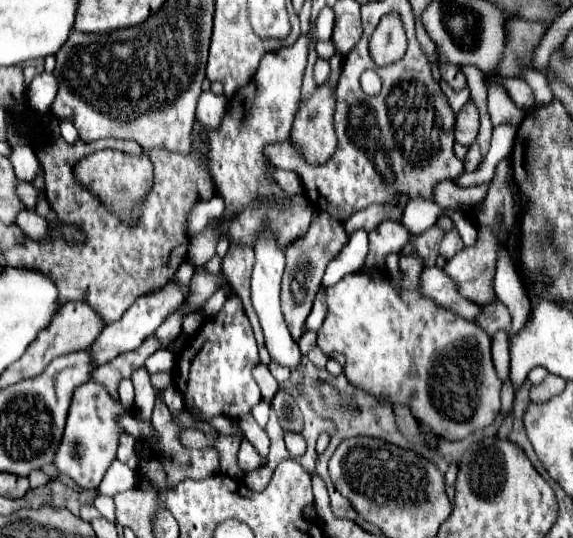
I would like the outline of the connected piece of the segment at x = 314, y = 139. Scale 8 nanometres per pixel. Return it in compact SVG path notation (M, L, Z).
M320 85L306 103L300 103L292 141L310 165L322 165L334 155L338 147L334 133L334 95L328 87Z

